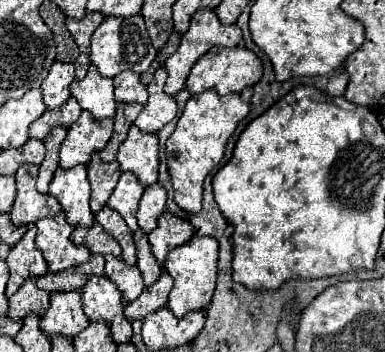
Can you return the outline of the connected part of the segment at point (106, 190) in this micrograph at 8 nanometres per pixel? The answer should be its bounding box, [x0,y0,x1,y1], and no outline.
[88,153,120,213]

